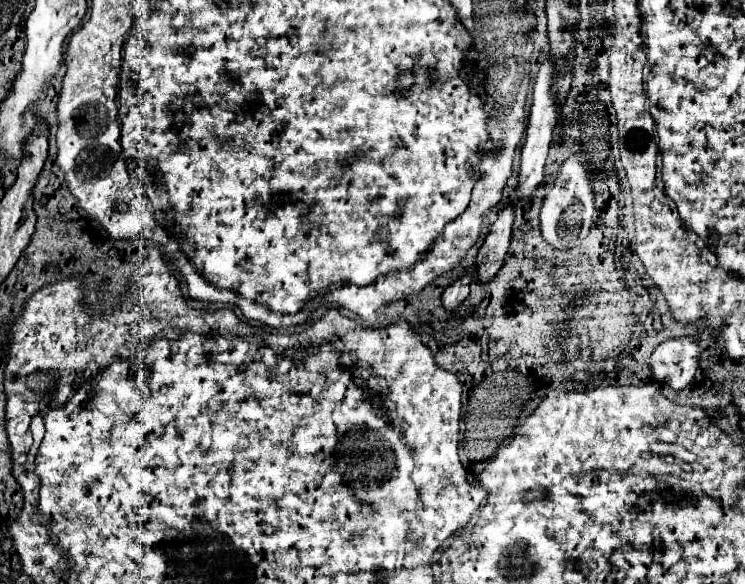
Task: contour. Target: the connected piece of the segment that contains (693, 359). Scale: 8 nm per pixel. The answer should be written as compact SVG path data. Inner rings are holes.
M698 337L668 339L654 349L648 365L654 379L670 385L674 391L680 391L694 379L698 353Z

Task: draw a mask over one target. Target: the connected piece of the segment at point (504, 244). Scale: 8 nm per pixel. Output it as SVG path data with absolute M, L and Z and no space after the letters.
M508 203L496 213L496 221L490 227L490 233L486 235L478 257L476 257L476 279L488 281L496 275L496 271L502 267L504 257L508 253L510 237L512 237L512 223L514 223L514 205Z

